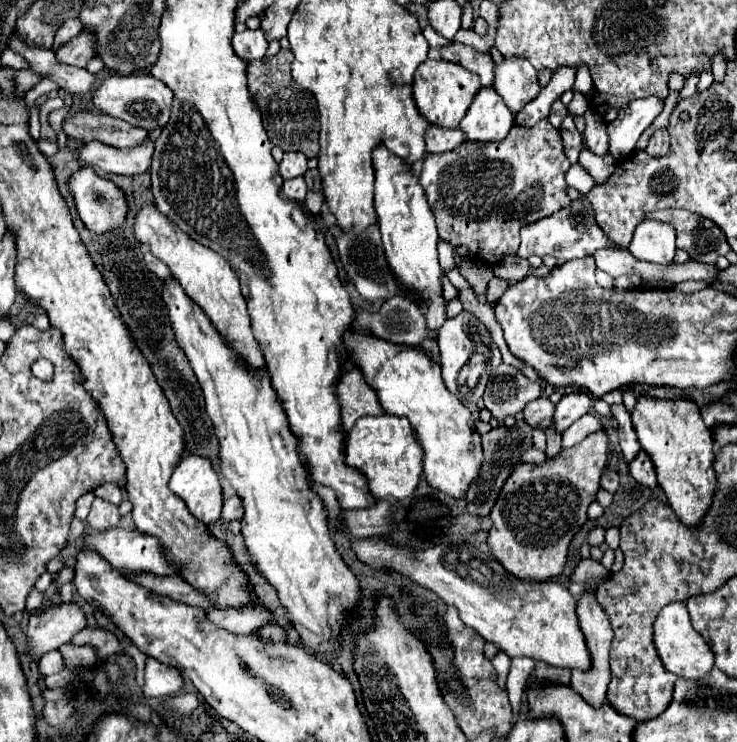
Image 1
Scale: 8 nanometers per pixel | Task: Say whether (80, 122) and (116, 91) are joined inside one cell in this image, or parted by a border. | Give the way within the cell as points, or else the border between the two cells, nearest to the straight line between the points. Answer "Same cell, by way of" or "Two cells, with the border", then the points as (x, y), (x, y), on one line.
Two cells, with the border (93, 110), (121, 118), (132, 126), (146, 130), (149, 134)

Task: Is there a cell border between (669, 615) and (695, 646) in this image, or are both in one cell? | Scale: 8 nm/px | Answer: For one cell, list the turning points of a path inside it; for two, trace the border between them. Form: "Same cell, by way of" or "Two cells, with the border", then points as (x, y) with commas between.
Same cell, by way of (679, 641)

